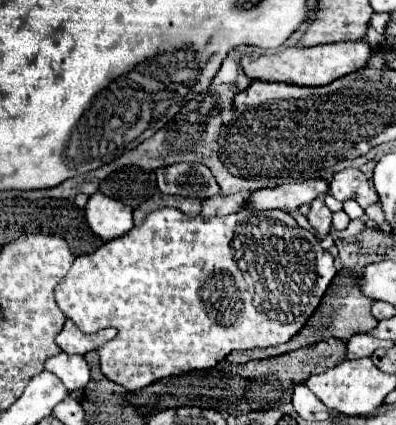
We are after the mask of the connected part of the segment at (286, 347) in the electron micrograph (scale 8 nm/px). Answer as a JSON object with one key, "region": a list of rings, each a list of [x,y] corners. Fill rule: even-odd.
{"region":[[[341,269],[335,279],[331,281],[329,289],[325,291],[323,299],[321,299],[321,305],[317,307],[317,311],[309,317],[309,321],[305,323],[305,327],[289,341],[289,343],[283,343],[283,345],[275,345],[275,347],[269,347],[269,349],[251,349],[251,351],[233,351],[227,361],[231,363],[247,363],[247,361],[253,361],[253,359],[267,359],[267,357],[275,357],[275,355],[283,355],[283,353],[289,353],[289,351],[295,351],[295,349],[301,349],[305,345],[313,345],[313,343],[319,343],[319,341],[325,341],[329,337],[337,337],[337,339],[343,339],[347,341],[351,335],[355,333],[369,333],[377,321],[373,319],[371,315],[371,303],[373,299],[365,297],[359,289],[359,277],[349,271],[349,269]]]}

